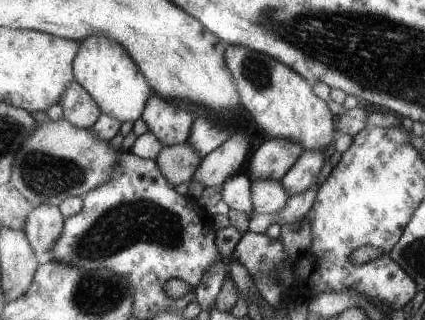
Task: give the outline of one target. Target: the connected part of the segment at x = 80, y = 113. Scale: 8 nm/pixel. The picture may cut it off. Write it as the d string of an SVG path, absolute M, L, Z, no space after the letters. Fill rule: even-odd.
M76 81L63 93L59 104L66 120L87 130L96 123L98 115L103 114L91 94Z

